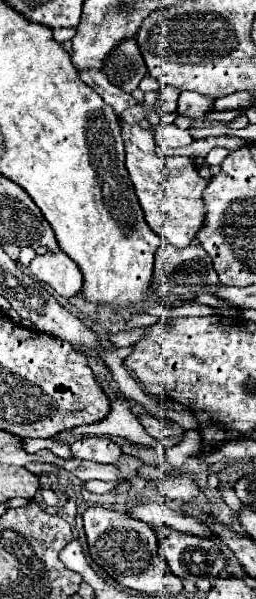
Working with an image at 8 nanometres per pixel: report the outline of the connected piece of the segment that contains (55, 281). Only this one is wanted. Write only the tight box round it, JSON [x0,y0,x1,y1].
[29,252,83,298]

